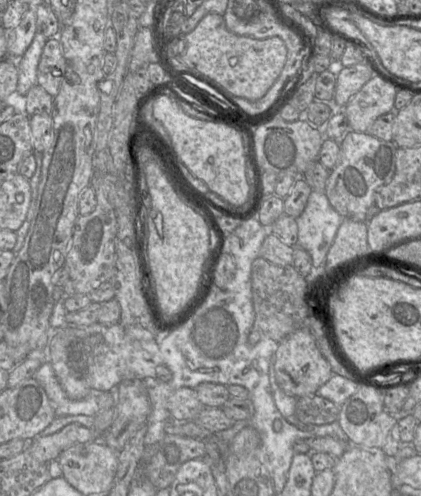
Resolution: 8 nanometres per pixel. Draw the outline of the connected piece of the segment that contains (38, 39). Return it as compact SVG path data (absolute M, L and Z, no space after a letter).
M37 31L25 53L16 60L18 68L17 93L21 96L26 96L33 86L38 85L37 69L47 39Z

